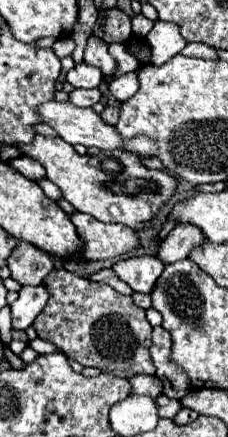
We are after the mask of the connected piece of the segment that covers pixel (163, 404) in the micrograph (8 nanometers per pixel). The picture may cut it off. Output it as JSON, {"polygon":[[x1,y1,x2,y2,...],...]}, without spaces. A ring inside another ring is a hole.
{"polygon":[[160,395,160,397,156,399,156,403,158,403,158,415,160,415,160,417,168,417,168,419,172,419,172,417,182,409,180,401,170,399,170,397,166,397,166,395]]}

